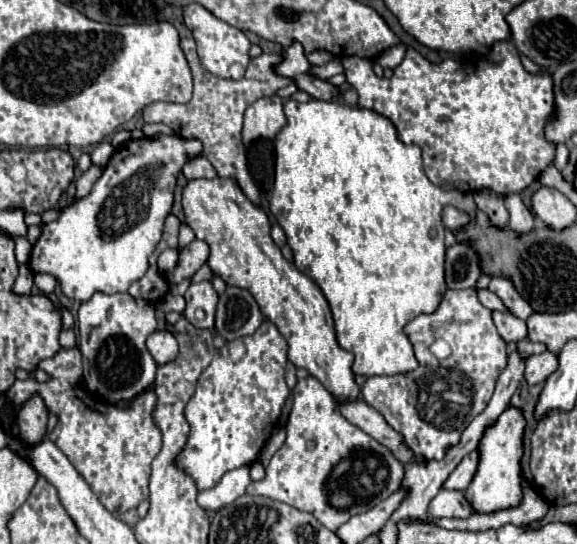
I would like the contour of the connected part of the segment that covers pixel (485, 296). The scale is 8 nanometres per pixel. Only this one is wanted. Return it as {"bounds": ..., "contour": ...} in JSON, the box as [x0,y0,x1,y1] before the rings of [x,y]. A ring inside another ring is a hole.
{"bounds":[476,288,506,312],"contour":[[[484,288],[484,290],[476,290],[478,292],[478,300],[486,306],[486,308],[490,308],[490,310],[500,310],[500,312],[506,312],[506,308],[504,308],[504,304],[502,304],[502,300],[496,296],[496,294],[492,294],[488,288]]]}

